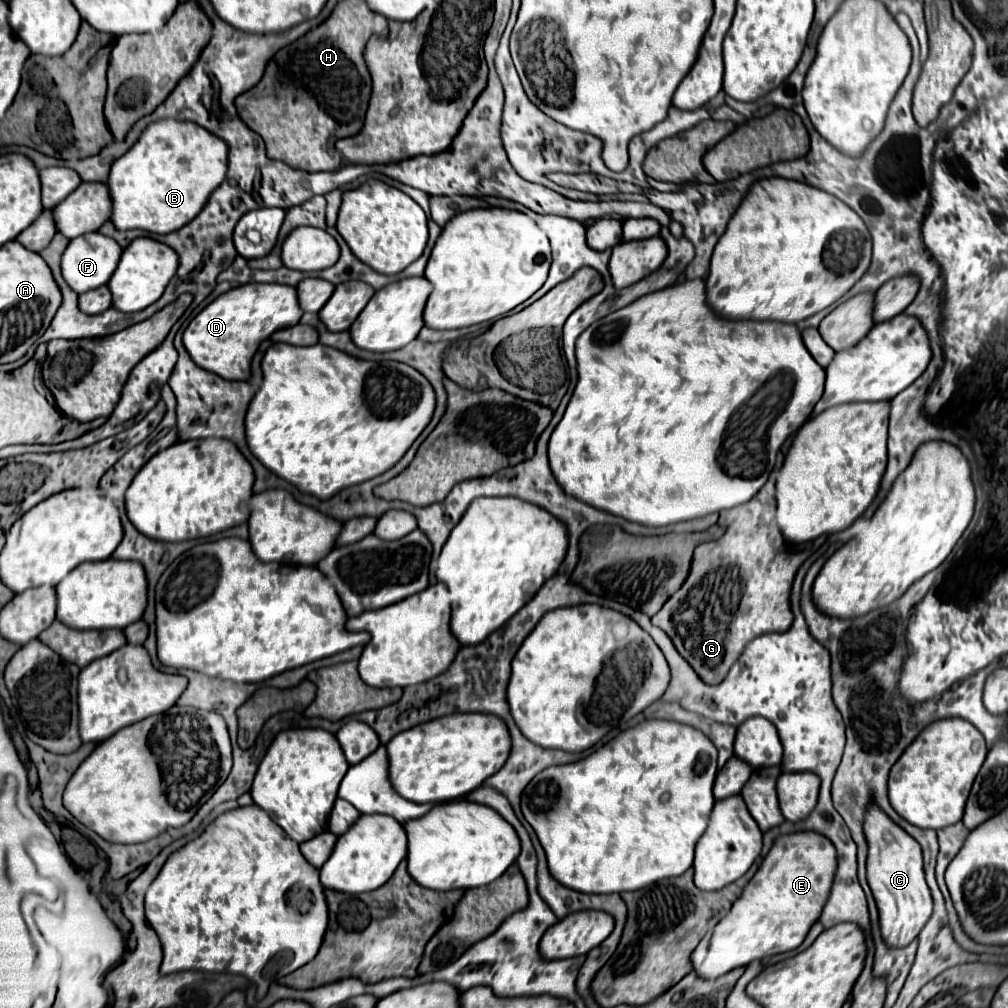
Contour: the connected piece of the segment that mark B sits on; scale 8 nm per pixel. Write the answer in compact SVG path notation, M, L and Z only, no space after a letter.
M160 119L150 123L136 141L136 145L112 163L112 171L108 177L108 189L112 199L110 221L118 231L142 229L158 235L166 235L170 231L184 227L202 211L210 193L224 181L226 155L228 155L226 143L196 123L176 119Z

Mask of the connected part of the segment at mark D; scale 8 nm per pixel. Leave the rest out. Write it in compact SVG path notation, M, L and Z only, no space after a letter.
M246 283L216 297L190 321L184 331L184 347L198 367L230 381L248 381L250 361L260 341L278 329L296 325L302 313L294 287L280 283Z

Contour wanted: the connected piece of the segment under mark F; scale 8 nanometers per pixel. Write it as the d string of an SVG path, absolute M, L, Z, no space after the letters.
M100 233L80 235L80 237L76 237L76 239L72 239L68 243L68 247L66 247L64 255L62 255L62 261L60 261L62 277L66 279L70 289L76 291L78 295L86 293L86 291L92 291L92 289L98 289L98 287L106 285L108 279L112 277L120 255L122 255L122 247L114 239L104 237Z

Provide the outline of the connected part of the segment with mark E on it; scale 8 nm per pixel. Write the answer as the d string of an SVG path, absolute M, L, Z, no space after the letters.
M818 833L778 837L756 875L744 887L730 913L700 941L692 953L692 971L706 981L764 957L796 949L820 917L836 873L836 849Z

